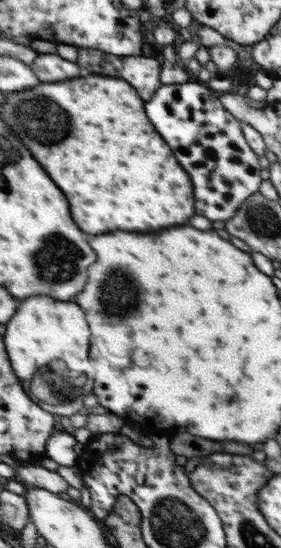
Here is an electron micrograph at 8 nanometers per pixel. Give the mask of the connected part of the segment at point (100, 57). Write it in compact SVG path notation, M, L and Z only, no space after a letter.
M78 49L75 62L80 67L82 77L96 73L130 81L130 85L138 89L138 97L142 97L142 101L148 101L150 95L161 87L160 64L148 57L116 57L96 49Z

